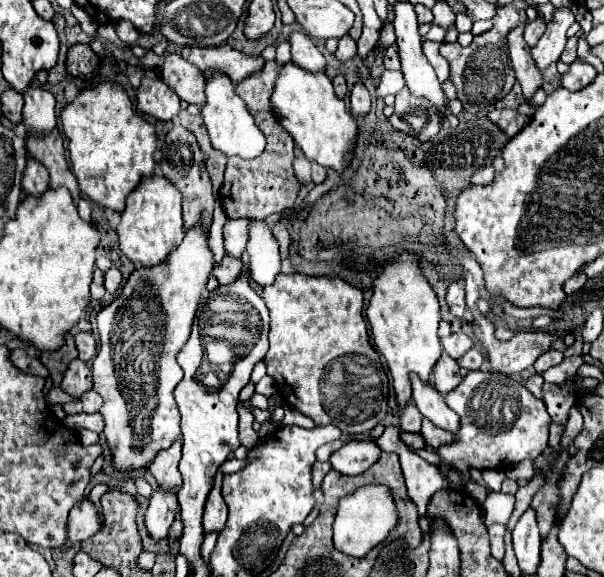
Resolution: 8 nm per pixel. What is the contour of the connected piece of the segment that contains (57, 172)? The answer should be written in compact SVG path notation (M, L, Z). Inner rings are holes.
M54 130L44 140L28 136L26 138L26 148L28 148L28 156L30 158L38 160L40 164L44 164L48 168L48 172L50 172L50 188L60 188L60 186L68 188L68 192L72 194L74 204L78 204L80 190L78 190L78 182L76 182L74 174L68 168L60 132Z

